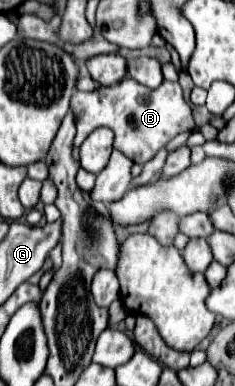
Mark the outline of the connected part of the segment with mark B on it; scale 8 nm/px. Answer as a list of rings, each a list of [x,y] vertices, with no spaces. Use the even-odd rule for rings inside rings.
[[[127,76],[123,82],[109,88],[99,86],[93,92],[75,92],[71,110],[75,112],[77,122],[77,136],[73,142],[75,148],[79,148],[95,128],[107,126],[115,132],[113,146],[141,166],[149,162],[177,134],[195,128],[191,108],[185,102],[177,82],[163,82],[159,88],[149,90],[147,86],[141,86],[137,80]]]

